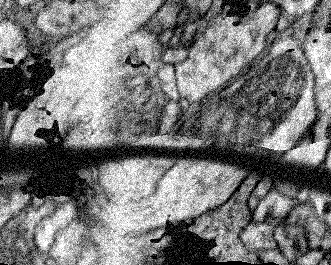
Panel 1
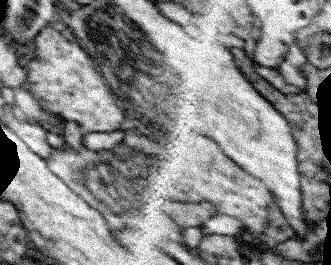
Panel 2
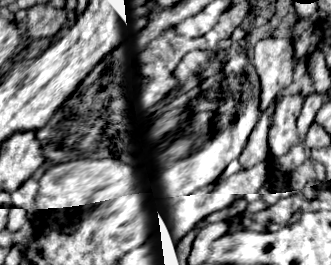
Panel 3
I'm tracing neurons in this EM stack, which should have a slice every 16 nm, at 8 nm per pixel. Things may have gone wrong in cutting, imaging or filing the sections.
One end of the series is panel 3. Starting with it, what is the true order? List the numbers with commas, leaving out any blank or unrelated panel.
3, 1, 2

